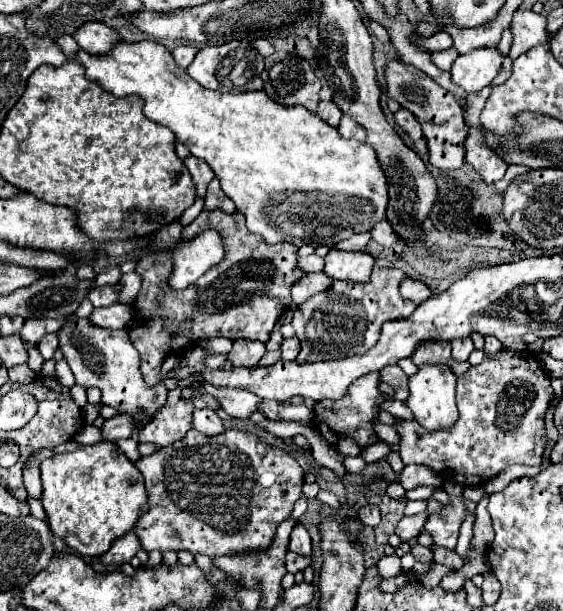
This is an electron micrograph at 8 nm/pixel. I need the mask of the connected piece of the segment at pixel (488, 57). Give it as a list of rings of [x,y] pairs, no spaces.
[[[496,48],[490,50],[474,50],[462,54],[452,64],[452,82],[460,86],[466,94],[474,94],[488,86],[502,66],[502,56]]]

